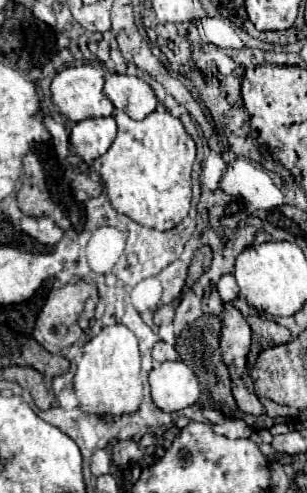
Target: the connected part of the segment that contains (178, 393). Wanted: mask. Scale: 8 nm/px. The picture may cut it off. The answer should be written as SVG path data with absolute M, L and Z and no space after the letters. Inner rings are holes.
M163 361L149 373L151 397L167 413L197 403L201 389L197 375L183 361Z

